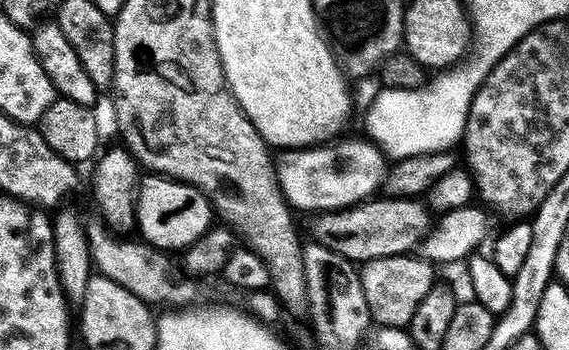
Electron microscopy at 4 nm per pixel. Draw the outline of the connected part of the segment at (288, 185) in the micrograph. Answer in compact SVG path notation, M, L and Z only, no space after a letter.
M335 141L330 145L320 145L310 149L291 149L286 153L280 154L277 159L277 174L279 178L279 188L283 191L283 198L291 205L296 212L300 211L311 211L310 213L330 213L332 211L348 211L351 207L358 207L360 204L374 200L376 196L380 194L381 188L384 186L387 178L387 172L389 170L389 159L387 155L383 153L371 141L365 141L365 143L339 143L343 141Z

